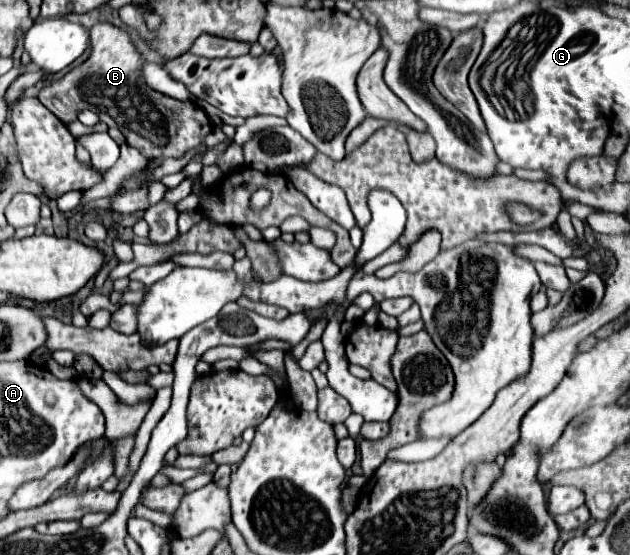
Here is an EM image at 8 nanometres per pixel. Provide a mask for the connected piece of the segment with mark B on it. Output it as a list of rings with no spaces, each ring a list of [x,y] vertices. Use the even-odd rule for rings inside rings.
[[[97,23],[91,27],[91,41],[93,41],[93,51],[91,57],[81,63],[79,67],[73,67],[65,77],[61,77],[59,81],[53,81],[49,85],[45,85],[37,99],[55,115],[59,117],[63,123],[67,121],[75,121],[77,113],[83,109],[91,109],[95,111],[103,123],[107,123],[109,127],[117,127],[127,143],[135,149],[139,149],[147,159],[167,159],[167,157],[181,157],[185,151],[197,147],[203,137],[211,131],[211,121],[207,119],[207,115],[203,115],[203,111],[195,109],[195,117],[191,119],[191,113],[187,107],[183,111],[179,111],[179,103],[195,103],[195,101],[177,101],[169,95],[163,95],[159,91],[149,89],[141,79],[143,79],[143,65],[145,65],[145,57],[141,55],[141,51],[133,45],[131,37],[127,31],[111,25],[111,23]]]

